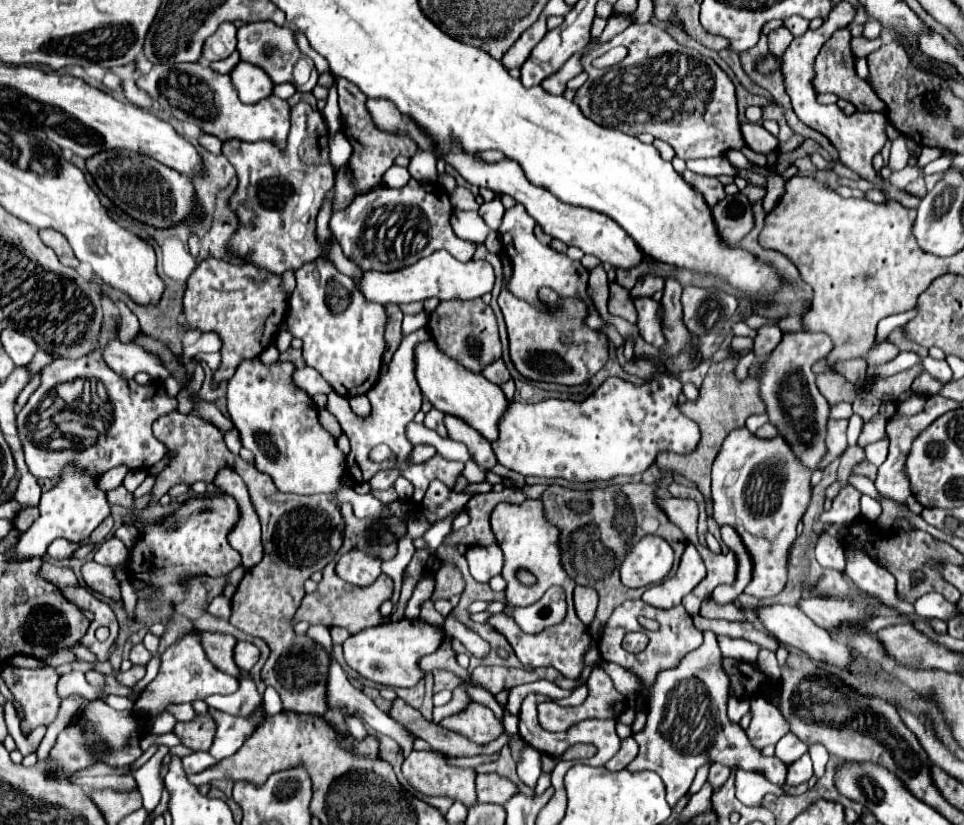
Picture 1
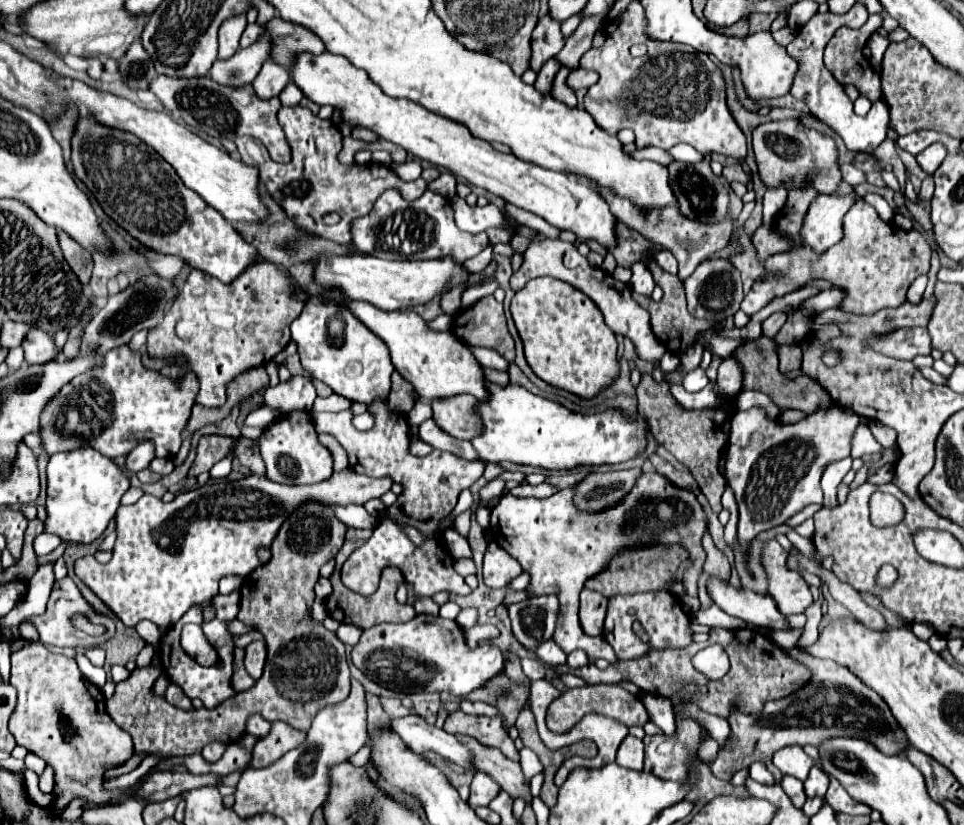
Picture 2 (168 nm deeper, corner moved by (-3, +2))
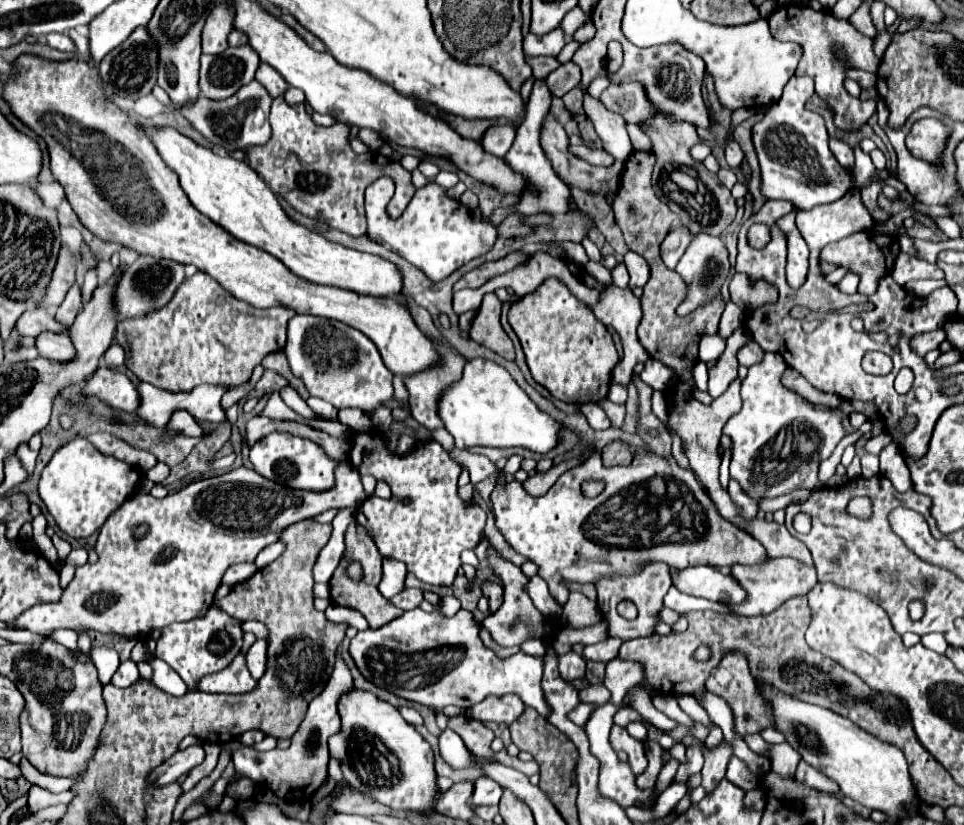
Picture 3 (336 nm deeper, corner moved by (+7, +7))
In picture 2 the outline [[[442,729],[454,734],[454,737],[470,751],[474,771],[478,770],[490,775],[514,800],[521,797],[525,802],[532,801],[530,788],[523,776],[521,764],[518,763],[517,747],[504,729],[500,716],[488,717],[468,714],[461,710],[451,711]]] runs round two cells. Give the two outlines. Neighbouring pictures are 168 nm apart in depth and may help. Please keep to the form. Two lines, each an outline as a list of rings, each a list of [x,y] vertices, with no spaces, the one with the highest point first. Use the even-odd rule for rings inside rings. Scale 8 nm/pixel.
[[[461,710],[451,711],[442,729],[450,734],[474,737],[474,740],[482,744],[498,748],[508,758],[512,758],[512,761],[519,761],[517,747],[504,729],[500,716],[488,717],[468,714]]]
[[[454,734],[454,737],[472,754],[474,771],[490,775],[514,800],[521,797],[525,802],[532,801],[530,788],[523,776],[520,763],[512,761],[512,758],[508,758],[498,748],[474,740],[474,737],[465,734]]]

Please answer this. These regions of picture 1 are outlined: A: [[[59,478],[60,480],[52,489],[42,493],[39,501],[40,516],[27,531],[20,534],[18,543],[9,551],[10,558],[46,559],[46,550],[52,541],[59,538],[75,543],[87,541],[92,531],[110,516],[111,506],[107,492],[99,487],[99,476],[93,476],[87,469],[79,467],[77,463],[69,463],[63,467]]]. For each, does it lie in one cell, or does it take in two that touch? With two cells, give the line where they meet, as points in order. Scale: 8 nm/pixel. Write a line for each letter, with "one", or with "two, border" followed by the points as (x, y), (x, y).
A: one

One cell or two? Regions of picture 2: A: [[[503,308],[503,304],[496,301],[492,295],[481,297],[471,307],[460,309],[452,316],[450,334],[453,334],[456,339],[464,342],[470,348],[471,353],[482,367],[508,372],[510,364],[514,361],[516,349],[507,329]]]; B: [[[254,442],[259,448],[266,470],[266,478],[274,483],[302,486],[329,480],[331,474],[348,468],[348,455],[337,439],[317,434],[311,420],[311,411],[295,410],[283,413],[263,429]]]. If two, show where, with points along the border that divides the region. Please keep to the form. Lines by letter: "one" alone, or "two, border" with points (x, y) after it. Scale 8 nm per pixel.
A: two, border (470, 348), (478, 346), (493, 348), (510, 363)
B: two, border (318, 434), (318, 440), (332, 454), (334, 471)

